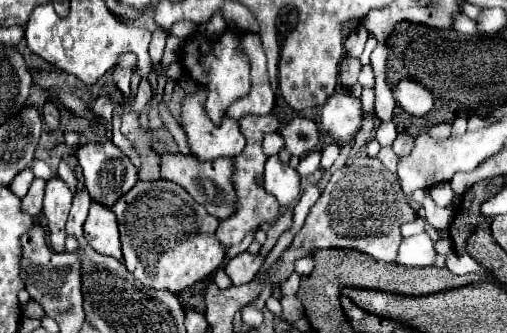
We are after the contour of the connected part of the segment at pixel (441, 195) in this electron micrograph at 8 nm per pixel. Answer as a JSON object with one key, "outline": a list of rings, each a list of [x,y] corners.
{"outline":[[[449,182],[438,183],[431,187],[429,191],[435,204],[442,208],[447,208],[454,196]]]}

